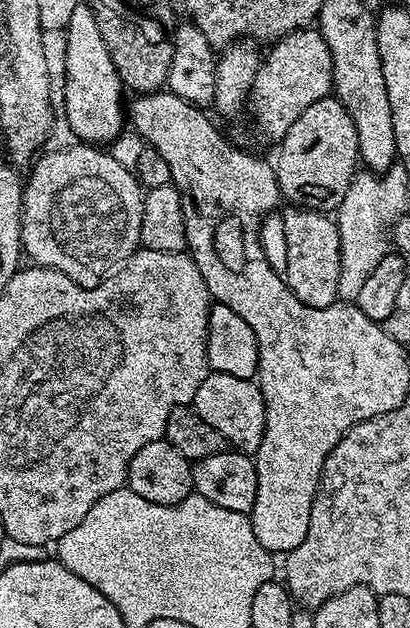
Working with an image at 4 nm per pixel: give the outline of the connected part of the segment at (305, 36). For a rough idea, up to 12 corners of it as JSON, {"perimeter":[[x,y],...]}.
{"perimeter":[[313,27],[273,43],[248,112],[273,142],[334,87]]}

